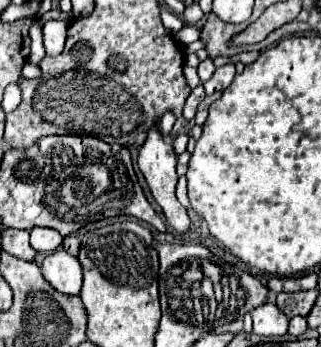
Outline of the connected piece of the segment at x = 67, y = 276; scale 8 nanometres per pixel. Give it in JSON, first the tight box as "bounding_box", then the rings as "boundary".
{"bounding_box":[42,248,82,294],"boundary":[[[62,248],[50,252],[42,262],[44,278],[58,288],[62,294],[80,294],[82,288],[82,268],[76,256],[70,256]]]}

